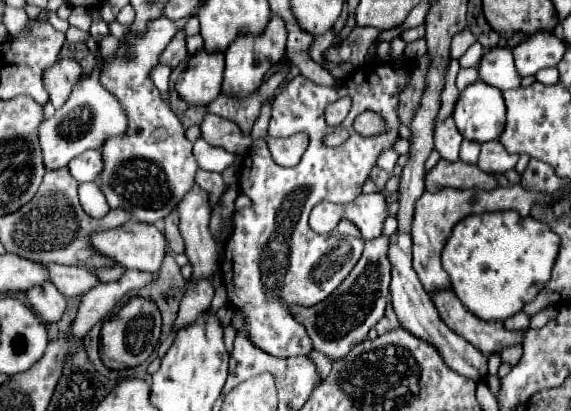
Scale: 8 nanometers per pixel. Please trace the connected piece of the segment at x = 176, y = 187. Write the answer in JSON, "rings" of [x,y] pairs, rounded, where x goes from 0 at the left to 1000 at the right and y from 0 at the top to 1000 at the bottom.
{"rings":[[[278,41],[257,56],[254,80],[222,75],[219,100],[198,144],[184,148],[173,182],[177,207],[208,241],[212,265],[222,280],[222,319],[191,333],[177,353],[180,416],[173,426],[173,455],[194,509],[219,509],[250,543],[278,543],[289,523],[310,509],[310,494],[342,450],[345,392],[335,372],[335,343],[324,333],[324,314],[306,275],[285,251],[275,212],[264,197],[268,163],[278,158],[278,139],[299,95],[320,75],[331,41],[299,51]]]}

